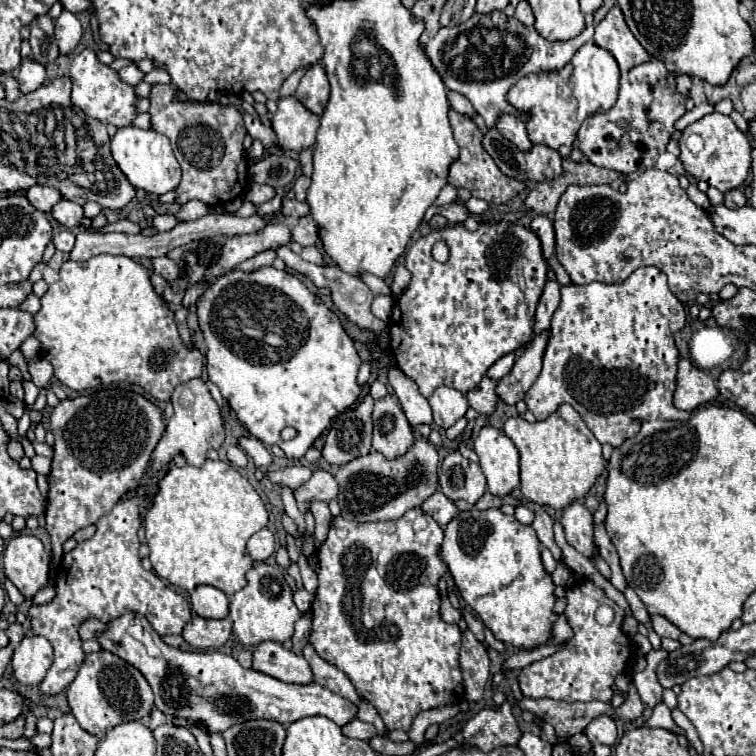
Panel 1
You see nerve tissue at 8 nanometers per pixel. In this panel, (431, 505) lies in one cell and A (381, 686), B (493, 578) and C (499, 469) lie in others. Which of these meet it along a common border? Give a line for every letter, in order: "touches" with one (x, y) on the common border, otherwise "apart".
A: touches (431, 517)
B: touches (451, 519)
C: apart

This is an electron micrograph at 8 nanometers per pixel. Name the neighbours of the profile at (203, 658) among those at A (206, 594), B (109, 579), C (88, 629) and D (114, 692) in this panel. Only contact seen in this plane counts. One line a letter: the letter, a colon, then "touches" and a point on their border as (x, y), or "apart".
A: apart
B: touches (149, 623)
C: touches (103, 631)
D: touches (136, 669)

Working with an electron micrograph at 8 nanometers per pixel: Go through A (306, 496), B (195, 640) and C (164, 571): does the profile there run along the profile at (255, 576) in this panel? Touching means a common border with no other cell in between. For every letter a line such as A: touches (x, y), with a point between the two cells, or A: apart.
A: apart
B: touches (232, 625)
C: touches (245, 580)

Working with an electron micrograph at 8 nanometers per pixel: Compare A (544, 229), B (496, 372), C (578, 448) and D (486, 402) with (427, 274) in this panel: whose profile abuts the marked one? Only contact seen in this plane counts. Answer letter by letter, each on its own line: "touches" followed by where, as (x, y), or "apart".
A: touches (540, 243)
B: touches (498, 359)
C: apart
D: touches (475, 385)

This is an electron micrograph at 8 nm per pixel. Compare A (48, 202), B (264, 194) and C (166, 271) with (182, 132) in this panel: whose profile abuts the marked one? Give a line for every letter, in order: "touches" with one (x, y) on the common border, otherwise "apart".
A: apart
B: touches (245, 189)
C: apart

